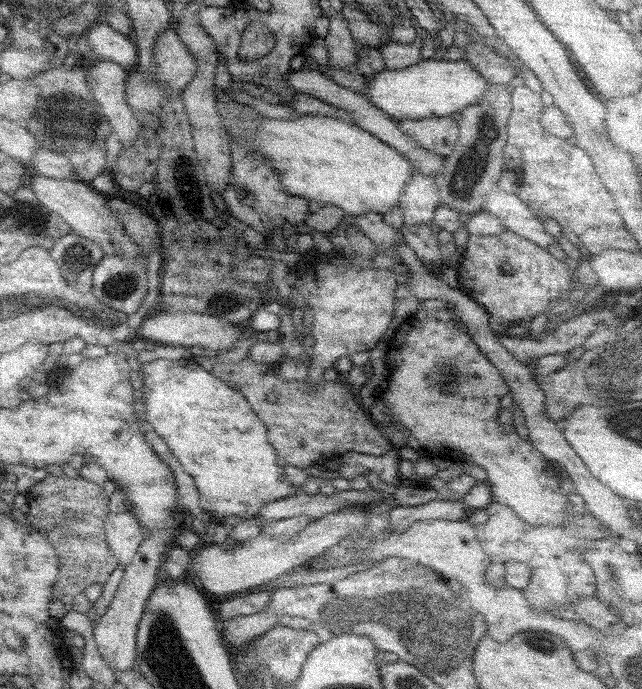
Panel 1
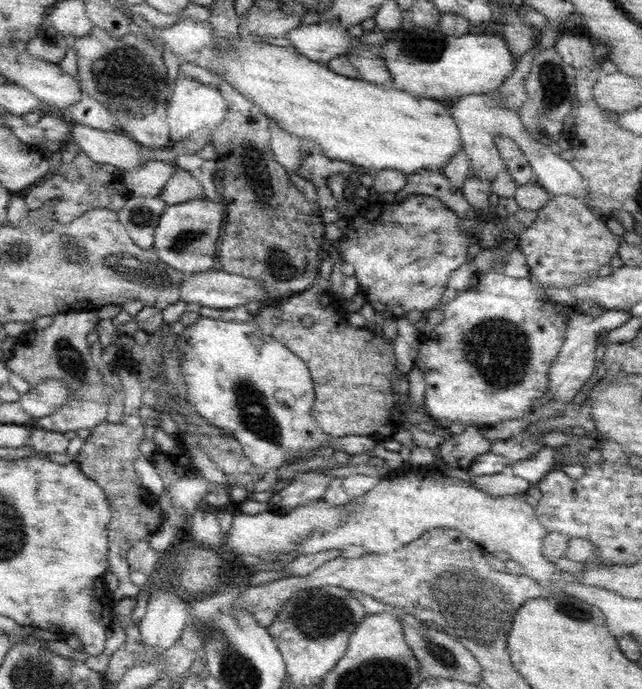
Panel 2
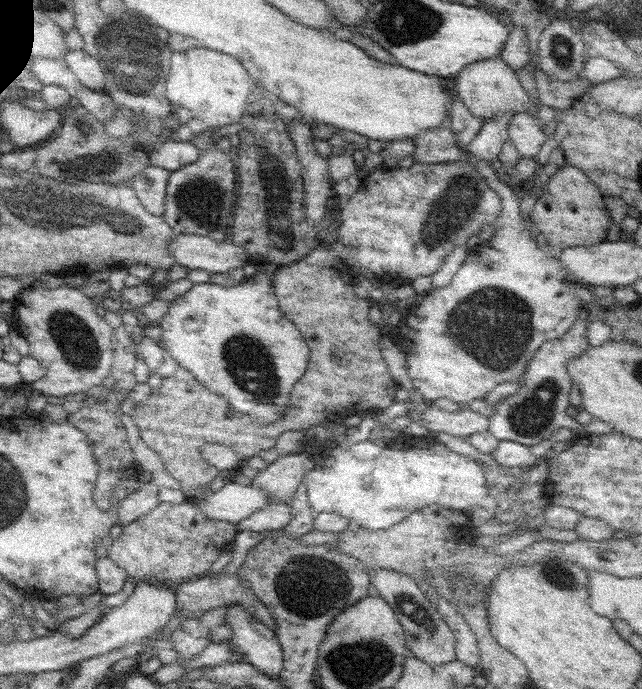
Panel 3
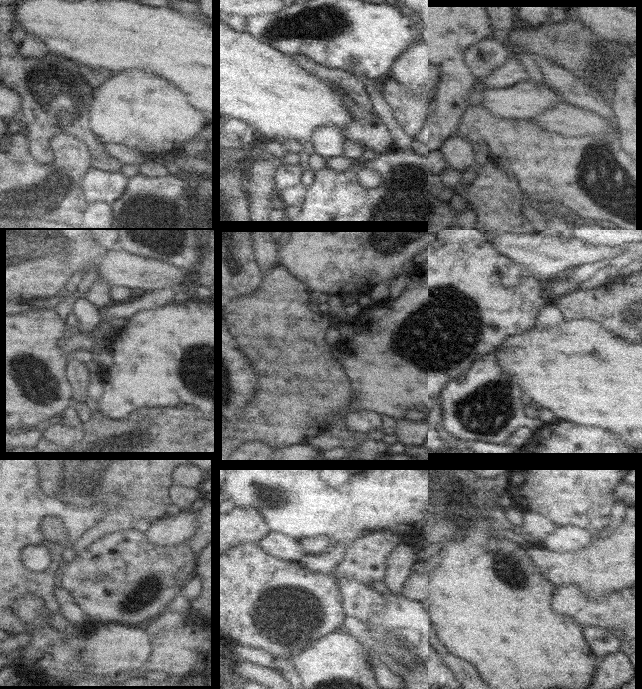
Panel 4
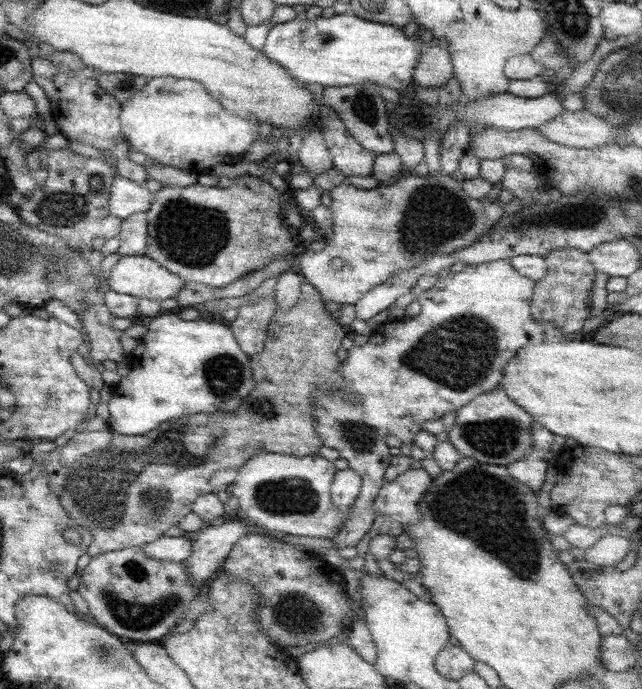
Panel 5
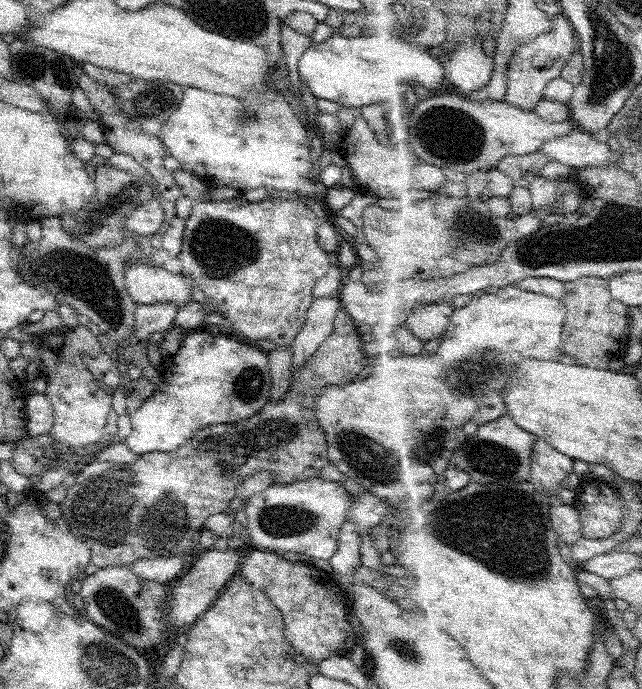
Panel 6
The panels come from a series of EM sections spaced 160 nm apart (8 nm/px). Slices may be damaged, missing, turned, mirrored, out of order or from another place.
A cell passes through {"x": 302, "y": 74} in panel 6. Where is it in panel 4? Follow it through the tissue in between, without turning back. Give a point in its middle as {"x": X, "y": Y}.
{"x": 342, "y": 33}

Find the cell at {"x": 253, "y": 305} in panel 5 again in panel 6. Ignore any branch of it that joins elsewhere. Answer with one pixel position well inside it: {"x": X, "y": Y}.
{"x": 279, "y": 360}

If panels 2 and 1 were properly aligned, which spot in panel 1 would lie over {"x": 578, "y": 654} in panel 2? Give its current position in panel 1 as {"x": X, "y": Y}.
{"x": 533, "y": 678}

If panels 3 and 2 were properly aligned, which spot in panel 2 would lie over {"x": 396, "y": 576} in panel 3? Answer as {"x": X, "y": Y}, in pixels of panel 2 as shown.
{"x": 402, "y": 604}

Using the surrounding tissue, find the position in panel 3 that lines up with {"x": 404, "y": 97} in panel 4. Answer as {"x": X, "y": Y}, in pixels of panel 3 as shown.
{"x": 466, "y": 96}

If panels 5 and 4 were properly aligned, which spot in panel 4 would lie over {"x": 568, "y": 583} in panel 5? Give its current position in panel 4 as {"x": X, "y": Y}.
{"x": 543, "y": 574}

